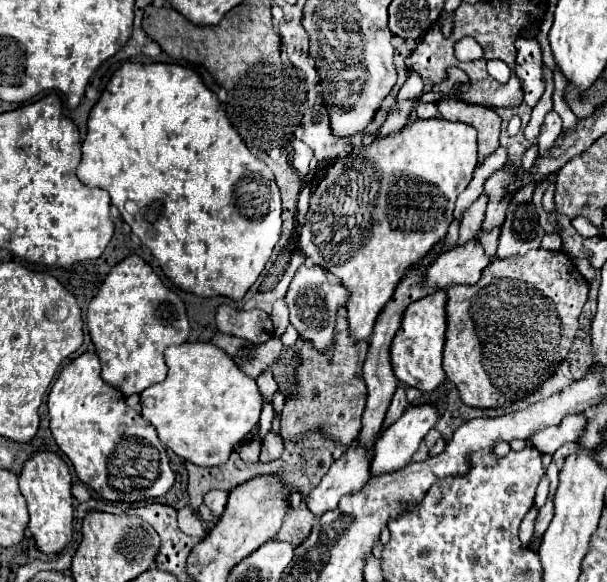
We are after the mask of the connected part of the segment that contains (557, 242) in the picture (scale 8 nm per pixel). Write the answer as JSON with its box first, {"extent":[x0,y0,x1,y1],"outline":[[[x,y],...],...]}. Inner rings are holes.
{"extent":[541,233,562,251],"outline":[[[555,233],[546,234],[541,241],[541,248],[547,251],[560,250],[562,246],[562,240],[559,235]]]}

